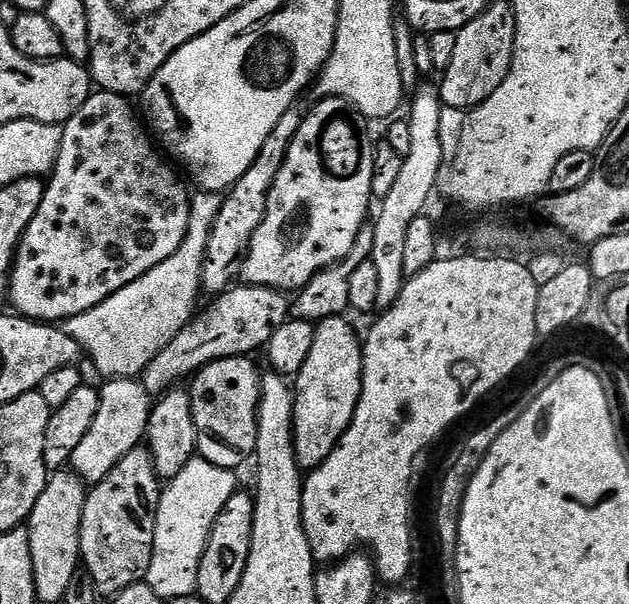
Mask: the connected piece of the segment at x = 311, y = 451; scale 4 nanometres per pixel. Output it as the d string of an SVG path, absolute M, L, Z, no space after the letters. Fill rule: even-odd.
M333 315L314 326L311 353L295 377L293 400L293 449L302 469L317 467L335 449L351 425L351 417L361 396L362 340L357 339L348 318Z

